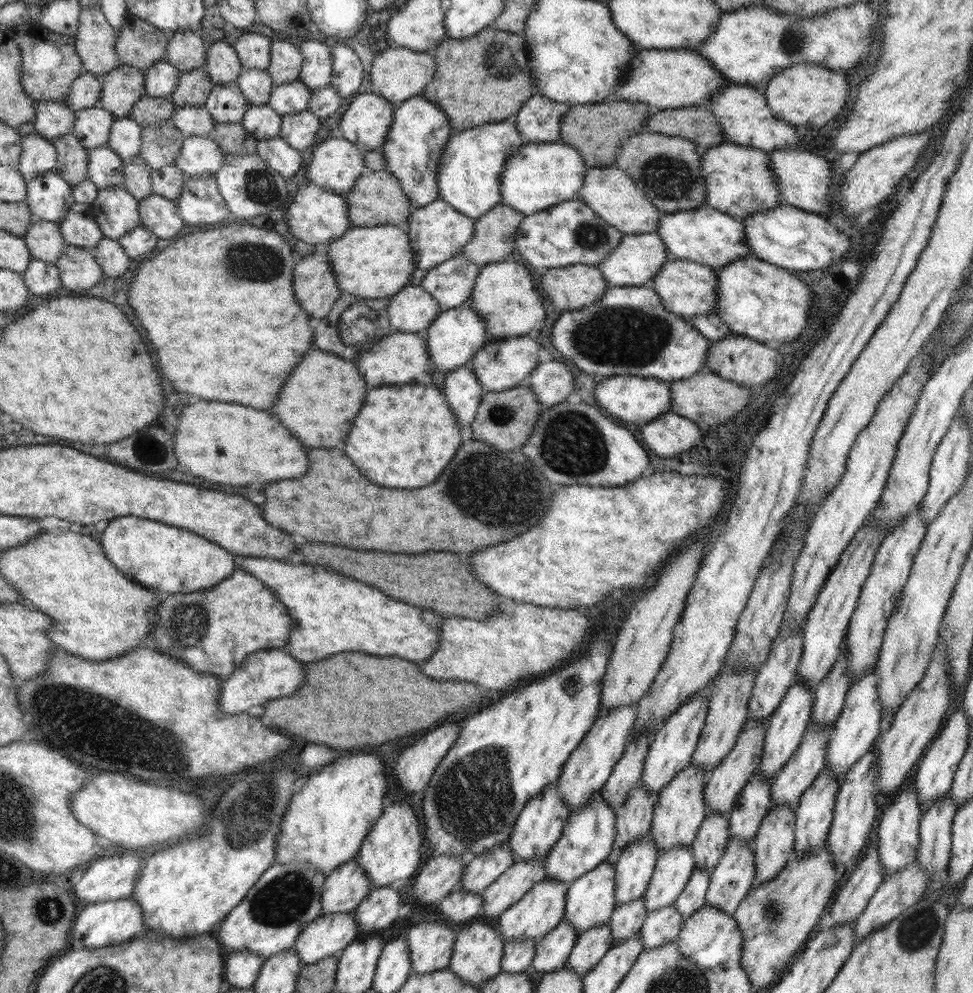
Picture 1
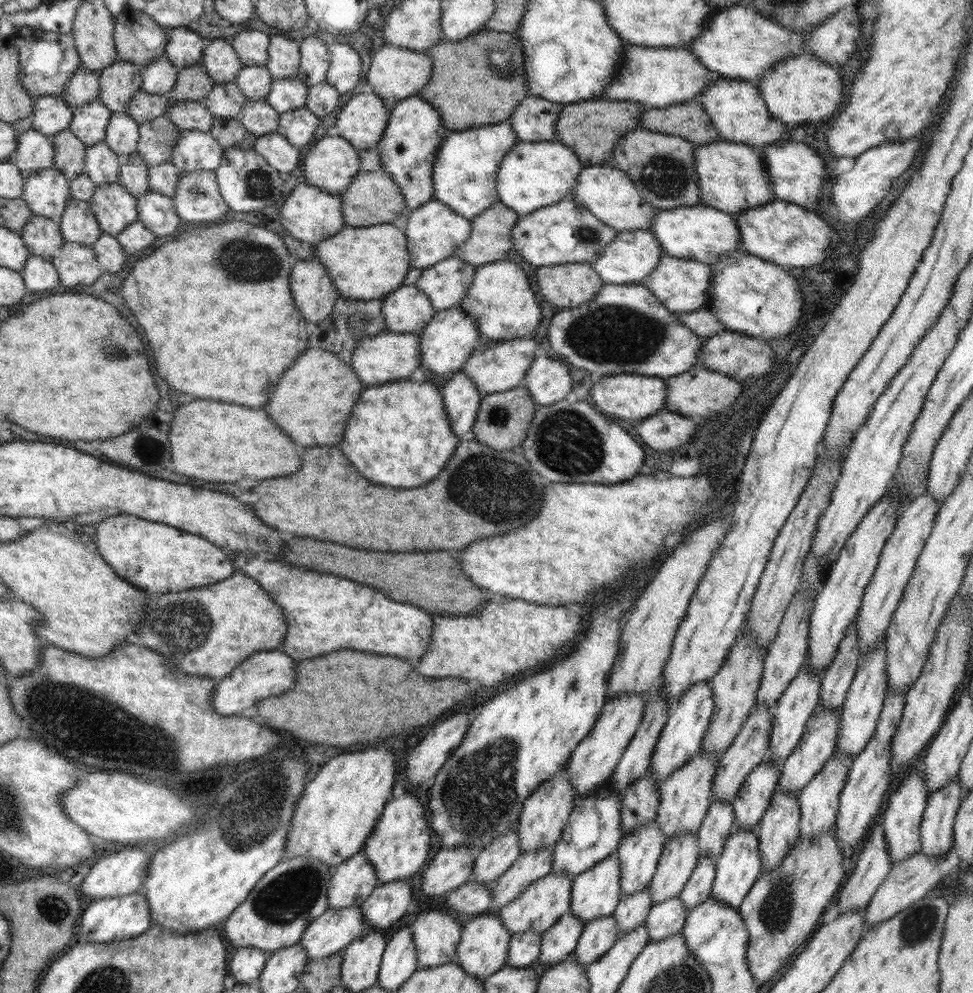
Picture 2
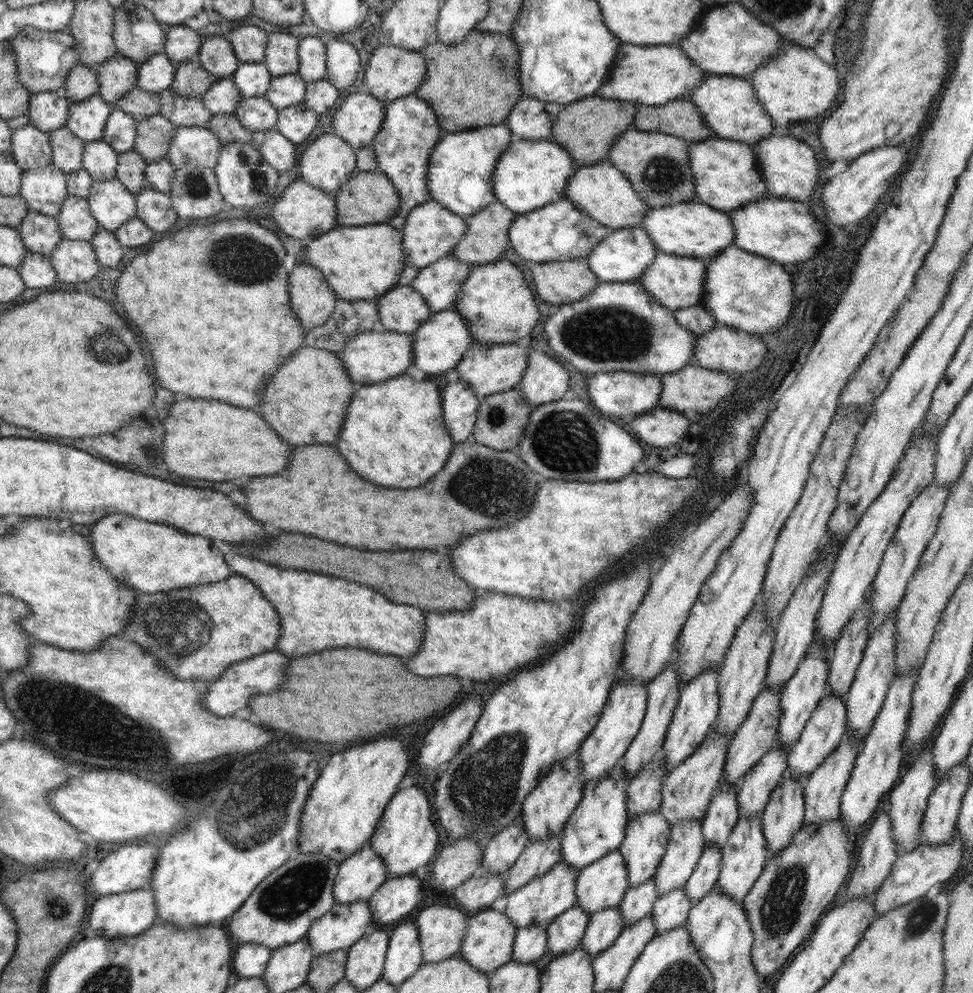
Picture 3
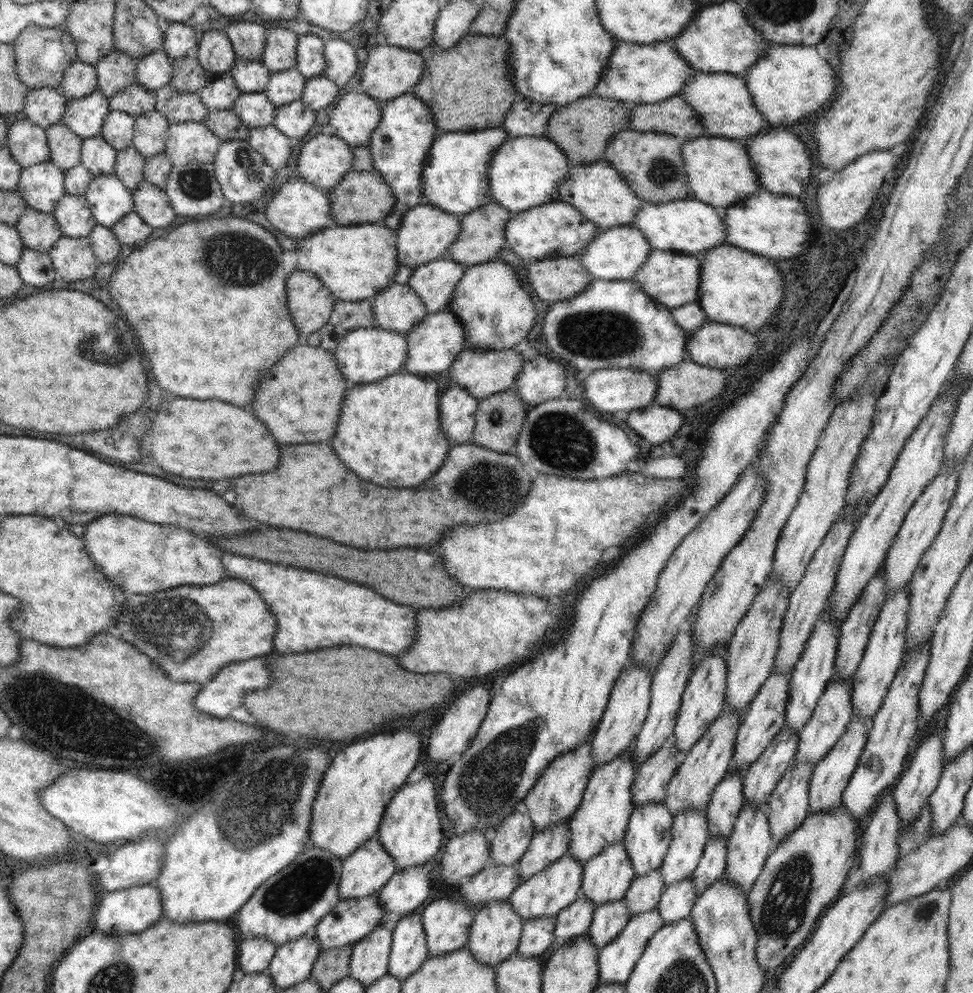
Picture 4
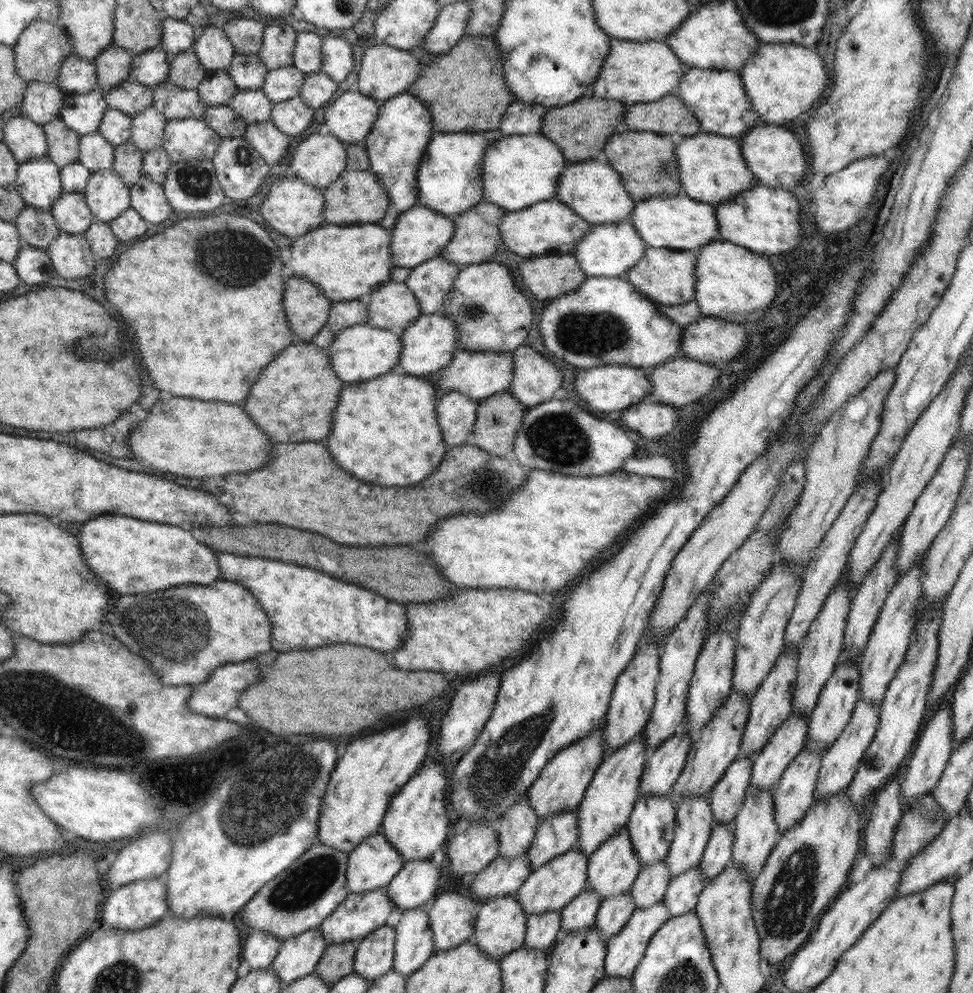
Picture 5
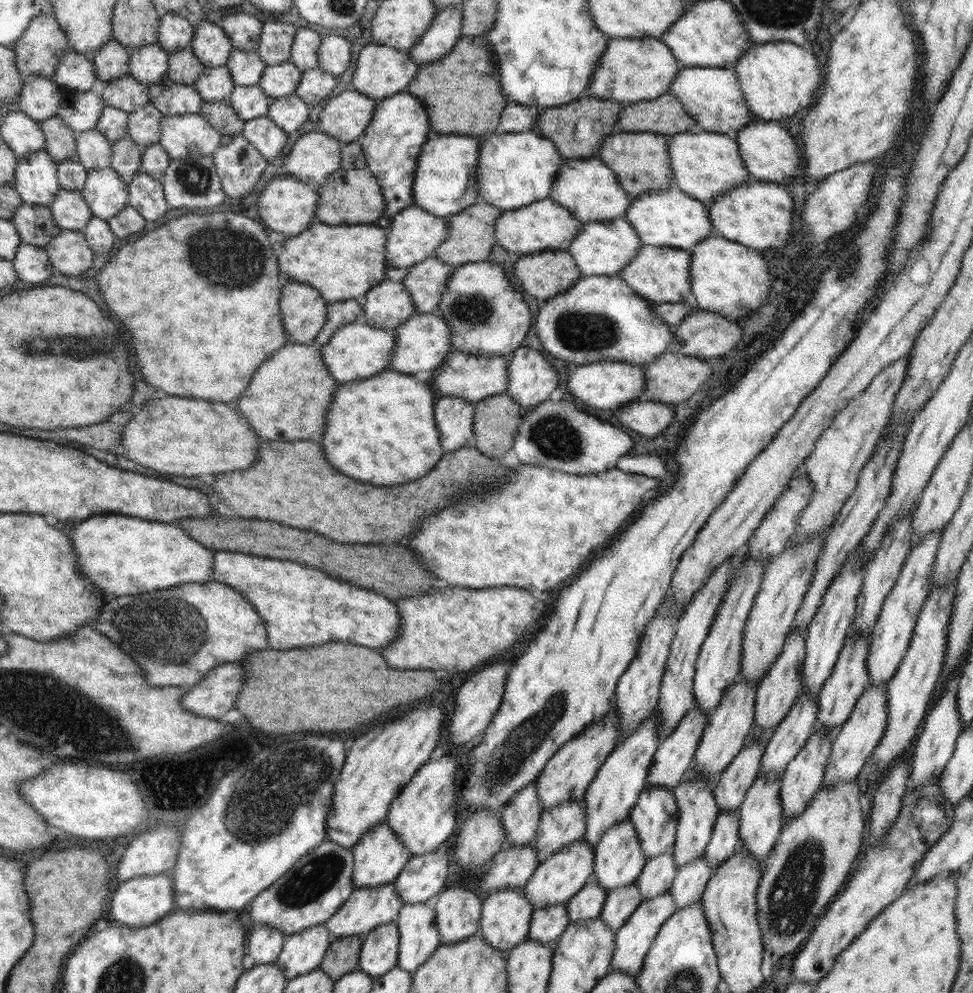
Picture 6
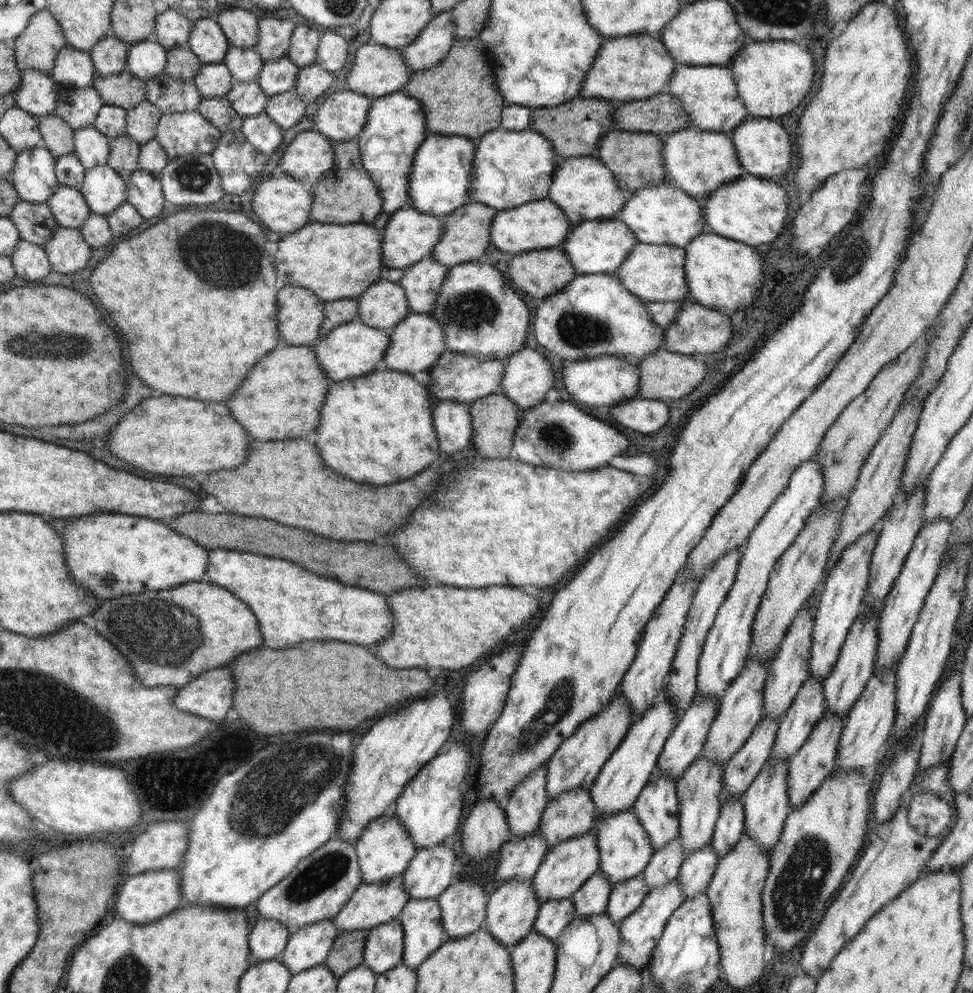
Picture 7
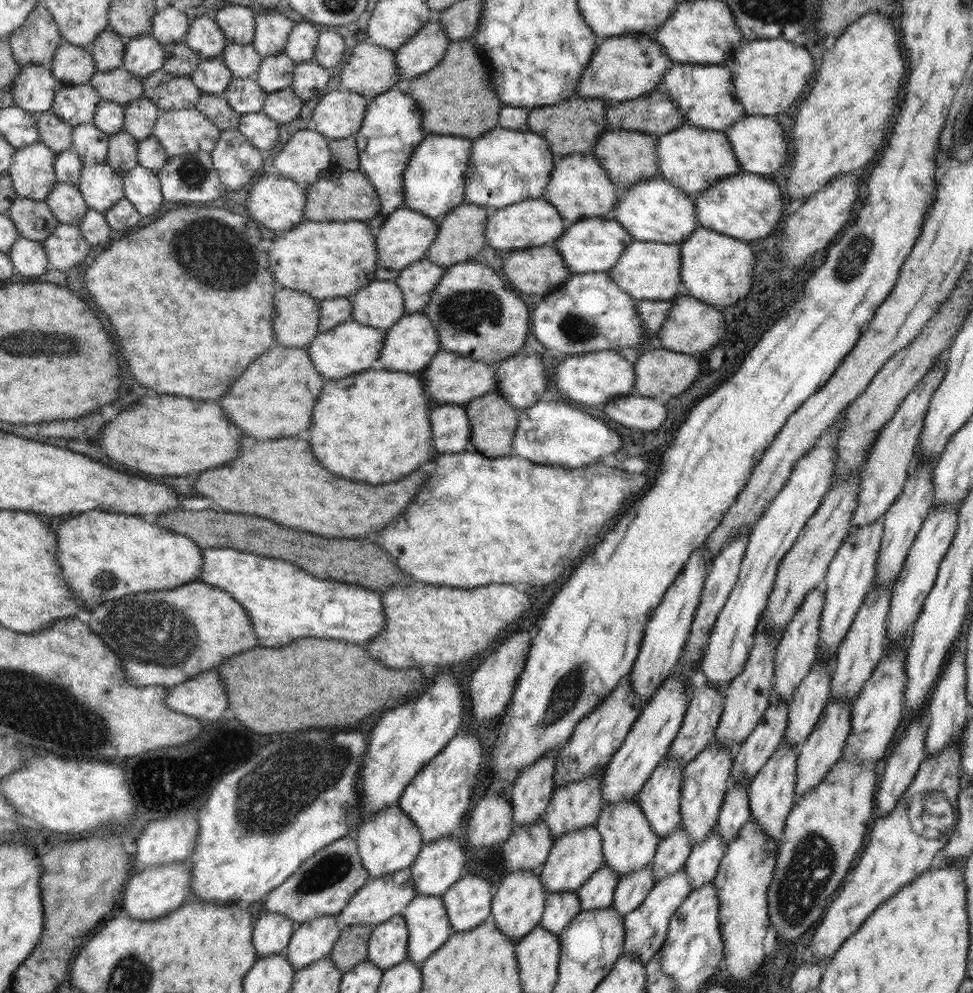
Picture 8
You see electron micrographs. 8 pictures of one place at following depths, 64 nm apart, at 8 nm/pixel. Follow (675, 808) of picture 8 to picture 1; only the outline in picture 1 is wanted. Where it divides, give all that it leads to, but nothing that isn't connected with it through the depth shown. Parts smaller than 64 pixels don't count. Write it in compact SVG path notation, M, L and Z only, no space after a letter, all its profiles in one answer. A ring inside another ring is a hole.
M651 834L624 848L615 864L615 903L626 904L643 896L659 856Z

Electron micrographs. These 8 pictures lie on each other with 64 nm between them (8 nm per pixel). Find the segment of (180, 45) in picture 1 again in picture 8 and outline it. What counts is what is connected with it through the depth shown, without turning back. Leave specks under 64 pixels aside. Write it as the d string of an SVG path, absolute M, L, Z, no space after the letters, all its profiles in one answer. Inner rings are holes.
M170 5L152 17L151 35L162 45L182 43L188 29L186 13Z

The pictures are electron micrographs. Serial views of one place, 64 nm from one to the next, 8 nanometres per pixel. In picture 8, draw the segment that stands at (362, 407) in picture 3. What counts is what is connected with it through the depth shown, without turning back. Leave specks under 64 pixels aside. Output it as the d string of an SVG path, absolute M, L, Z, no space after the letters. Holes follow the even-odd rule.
M375 366L340 380L323 379L320 400L316 404L310 428L310 446L314 456L330 472L368 484L384 484L404 478L418 470L424 462L432 462L435 449L429 412L433 403L425 392L423 382L407 372L388 371Z

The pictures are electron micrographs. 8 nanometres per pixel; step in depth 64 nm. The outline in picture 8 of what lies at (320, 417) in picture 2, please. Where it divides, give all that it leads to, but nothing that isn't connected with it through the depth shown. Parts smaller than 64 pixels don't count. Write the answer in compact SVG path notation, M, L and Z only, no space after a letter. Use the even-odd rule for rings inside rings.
M276 344L258 356L236 384L224 394L222 408L246 436L256 440L288 438L310 428L312 410L318 402L324 383L320 373L310 362L307 349Z

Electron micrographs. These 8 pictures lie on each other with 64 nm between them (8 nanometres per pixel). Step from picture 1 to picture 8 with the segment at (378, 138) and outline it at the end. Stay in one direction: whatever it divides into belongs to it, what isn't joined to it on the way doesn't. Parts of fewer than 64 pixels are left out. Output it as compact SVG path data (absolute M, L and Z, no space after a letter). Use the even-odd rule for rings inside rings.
M342 88L332 90L316 103L312 127L328 140L352 137L361 127L367 103L361 94Z

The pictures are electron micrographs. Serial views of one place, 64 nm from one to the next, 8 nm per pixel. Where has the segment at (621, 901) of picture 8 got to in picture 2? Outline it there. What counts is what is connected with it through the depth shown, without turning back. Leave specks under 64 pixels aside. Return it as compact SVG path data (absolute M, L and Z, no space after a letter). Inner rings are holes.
M614 914L586 923L573 952L575 959L587 968L591 962L598 960L605 952L608 952L609 948L612 948L619 935Z

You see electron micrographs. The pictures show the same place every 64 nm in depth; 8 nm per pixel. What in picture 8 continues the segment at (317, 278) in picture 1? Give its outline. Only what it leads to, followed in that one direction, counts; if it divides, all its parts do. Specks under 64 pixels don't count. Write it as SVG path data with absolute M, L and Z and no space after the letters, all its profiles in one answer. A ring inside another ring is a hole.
M280 288L273 302L272 330L277 344L306 349L319 332L318 301L308 293Z

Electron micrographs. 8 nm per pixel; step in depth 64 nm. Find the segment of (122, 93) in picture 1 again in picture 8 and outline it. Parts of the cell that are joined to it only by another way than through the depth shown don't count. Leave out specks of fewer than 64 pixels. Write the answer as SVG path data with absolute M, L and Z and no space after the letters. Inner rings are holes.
M110 28L103 30L89 47L95 70L102 72L120 68L123 64L126 40Z

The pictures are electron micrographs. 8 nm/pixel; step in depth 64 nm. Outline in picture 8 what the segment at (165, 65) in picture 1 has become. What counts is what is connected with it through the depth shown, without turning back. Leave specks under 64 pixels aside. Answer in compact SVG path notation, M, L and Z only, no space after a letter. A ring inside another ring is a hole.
M141 34L126 40L122 67L134 76L146 78L163 68L163 45L152 35Z

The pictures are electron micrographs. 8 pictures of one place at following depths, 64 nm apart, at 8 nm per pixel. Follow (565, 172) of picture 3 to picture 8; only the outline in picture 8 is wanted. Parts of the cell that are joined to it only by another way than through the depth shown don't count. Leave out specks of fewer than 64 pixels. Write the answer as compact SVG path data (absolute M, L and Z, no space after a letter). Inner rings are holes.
M498 124L473 140L465 200L493 210L528 198L542 199L556 159L544 137L527 129L512 130Z

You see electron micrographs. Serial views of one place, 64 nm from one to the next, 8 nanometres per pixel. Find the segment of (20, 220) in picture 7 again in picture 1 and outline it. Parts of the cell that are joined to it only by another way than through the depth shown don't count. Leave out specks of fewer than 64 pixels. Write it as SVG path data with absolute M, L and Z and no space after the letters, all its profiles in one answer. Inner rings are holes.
M34 218L23 236L33 258L50 264L60 258L67 246L57 223Z

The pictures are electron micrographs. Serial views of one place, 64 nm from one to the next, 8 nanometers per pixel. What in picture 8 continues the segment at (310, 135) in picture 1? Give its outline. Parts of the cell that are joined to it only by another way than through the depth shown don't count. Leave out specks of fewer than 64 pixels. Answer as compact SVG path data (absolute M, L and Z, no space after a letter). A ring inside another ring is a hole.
M292 86L267 93L262 111L275 123L292 122L299 115L304 101L294 92Z

